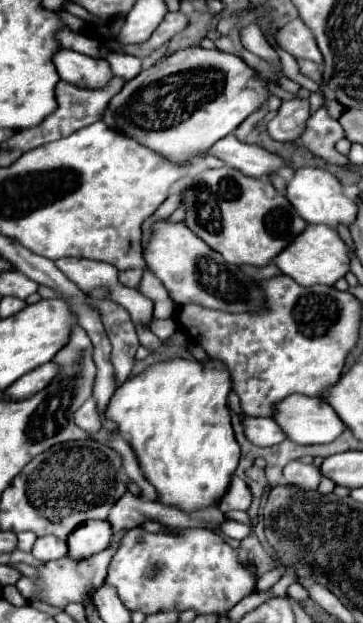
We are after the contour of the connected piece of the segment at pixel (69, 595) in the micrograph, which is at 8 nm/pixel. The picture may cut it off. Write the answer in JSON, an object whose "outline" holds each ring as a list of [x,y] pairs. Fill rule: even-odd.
{"outline":[[[122,531],[112,537],[112,543],[108,549],[104,549],[102,553],[98,553],[86,561],[70,561],[68,557],[62,557],[58,561],[48,561],[48,563],[38,565],[34,577],[20,577],[20,581],[16,583],[18,591],[28,601],[38,599],[38,601],[54,605],[54,607],[66,607],[70,603],[82,603],[82,605],[92,603],[92,593],[96,593],[96,589],[106,579],[106,569],[108,569],[112,555],[114,555],[114,549],[118,547],[120,535],[122,535]]]}

